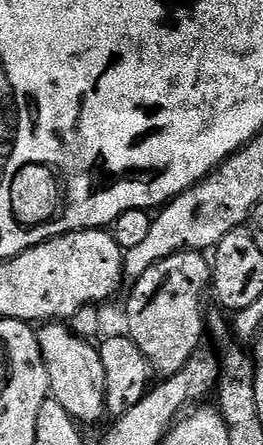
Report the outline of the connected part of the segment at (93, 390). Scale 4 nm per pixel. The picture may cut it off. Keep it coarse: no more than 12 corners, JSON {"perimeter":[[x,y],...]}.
{"perimeter":[[67,324],[38,331],[50,397],[80,424],[107,414],[98,349]]}

